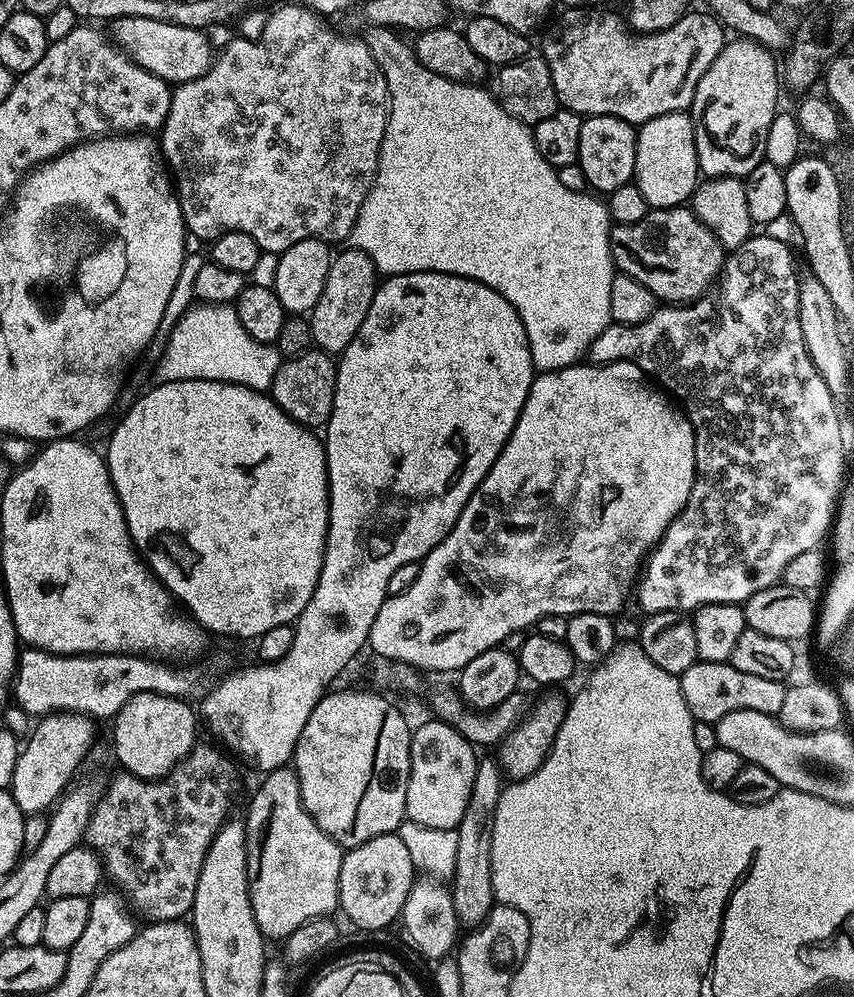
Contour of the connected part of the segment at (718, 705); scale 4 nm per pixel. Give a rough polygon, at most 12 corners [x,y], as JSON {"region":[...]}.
{"region":[[700,660],[679,677],[695,721],[776,716],[781,681]]}

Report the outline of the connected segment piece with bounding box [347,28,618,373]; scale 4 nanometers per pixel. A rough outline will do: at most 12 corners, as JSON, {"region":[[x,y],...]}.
{"region":[[388,83],[347,243],[518,310],[537,373],[613,323],[607,203],[489,89]]}

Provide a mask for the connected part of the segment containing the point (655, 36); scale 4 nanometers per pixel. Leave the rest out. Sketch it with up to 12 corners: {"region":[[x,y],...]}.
{"region":[[569,8],[542,55],[561,105],[639,126],[688,112],[726,29],[633,34]]}

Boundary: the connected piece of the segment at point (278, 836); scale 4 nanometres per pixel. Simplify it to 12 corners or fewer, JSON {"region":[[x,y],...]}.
{"region":[[295,767],[246,815],[260,933],[337,911],[344,852],[304,809]]}

